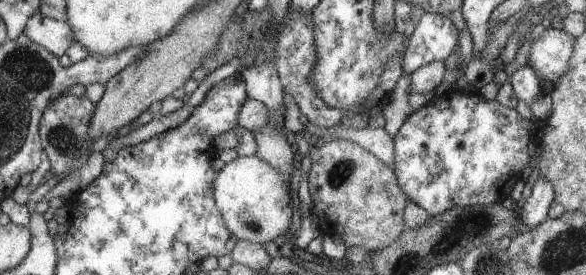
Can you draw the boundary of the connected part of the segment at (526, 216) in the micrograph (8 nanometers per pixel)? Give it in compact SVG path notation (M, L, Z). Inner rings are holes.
M544 176L533 183L532 195L524 203L524 207L519 211L519 217L524 229L533 228L544 220L548 219L547 213L550 204L555 199L555 189L553 183Z

